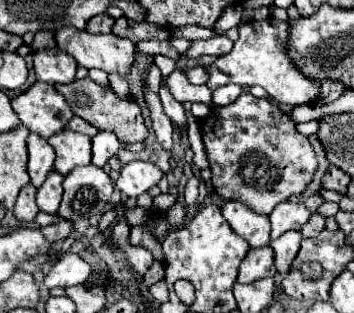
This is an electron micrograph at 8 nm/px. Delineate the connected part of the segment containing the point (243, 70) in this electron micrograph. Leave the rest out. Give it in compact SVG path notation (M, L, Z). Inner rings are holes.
M272 17L264 19L264 21L242 21L238 25L238 41L234 43L232 51L218 57L214 63L204 65L204 69L208 71L210 79L208 79L208 87L212 91L216 91L222 85L228 83L236 83L242 87L252 87L252 85L260 85L268 91L268 95L276 101L276 103L284 103L284 105L304 105L304 103L314 103L318 99L320 93L320 85L314 81L306 81L306 77L302 77L302 73L298 73L298 69L292 65L290 57L284 53L286 41L288 41L288 23L284 21L276 21Z

